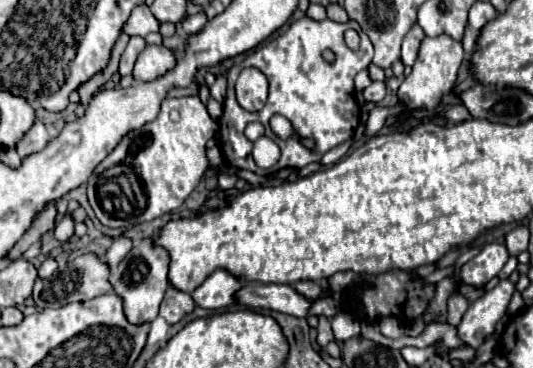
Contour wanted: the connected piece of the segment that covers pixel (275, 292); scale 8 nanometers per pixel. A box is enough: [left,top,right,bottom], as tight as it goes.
[237,282,311,318]

